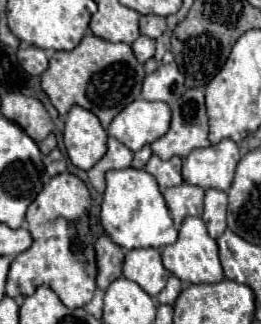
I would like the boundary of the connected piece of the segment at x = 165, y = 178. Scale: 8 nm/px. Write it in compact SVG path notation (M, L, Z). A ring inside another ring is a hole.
M153 155L149 159L149 163L145 165L145 171L151 173L157 179L157 183L159 183L159 189L165 191L167 187L183 183L183 179L181 179L181 165L183 165L183 161L179 157L171 157L171 159L163 161L157 155Z

